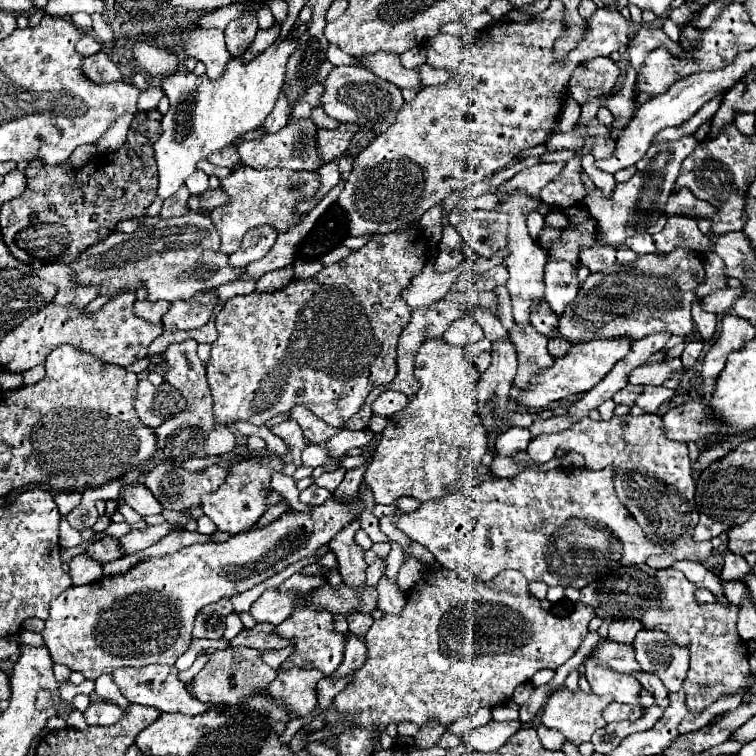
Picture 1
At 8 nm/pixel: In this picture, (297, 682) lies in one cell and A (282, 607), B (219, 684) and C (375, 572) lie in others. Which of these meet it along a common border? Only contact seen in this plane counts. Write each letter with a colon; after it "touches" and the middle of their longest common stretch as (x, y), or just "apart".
A: apart
B: touches (271, 680)
C: apart

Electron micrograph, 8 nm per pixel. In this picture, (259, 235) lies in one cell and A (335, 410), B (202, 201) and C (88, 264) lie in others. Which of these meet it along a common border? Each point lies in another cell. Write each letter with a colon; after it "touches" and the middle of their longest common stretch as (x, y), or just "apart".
A: apart
B: apart
C: touches (234, 266)

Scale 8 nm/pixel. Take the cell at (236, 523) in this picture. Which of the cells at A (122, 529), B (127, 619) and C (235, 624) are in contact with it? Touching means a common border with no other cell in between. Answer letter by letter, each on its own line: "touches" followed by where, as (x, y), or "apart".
A: apart
B: touches (243, 531)
C: apart

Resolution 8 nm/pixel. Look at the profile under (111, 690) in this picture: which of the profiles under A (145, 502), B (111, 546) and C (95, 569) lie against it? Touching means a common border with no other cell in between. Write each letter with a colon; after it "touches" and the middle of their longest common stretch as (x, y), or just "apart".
A: apart
B: apart
C: apart

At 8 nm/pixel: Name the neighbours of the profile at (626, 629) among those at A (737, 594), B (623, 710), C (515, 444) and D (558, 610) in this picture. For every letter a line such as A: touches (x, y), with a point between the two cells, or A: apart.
A: apart
B: apart
C: apart
D: apart

